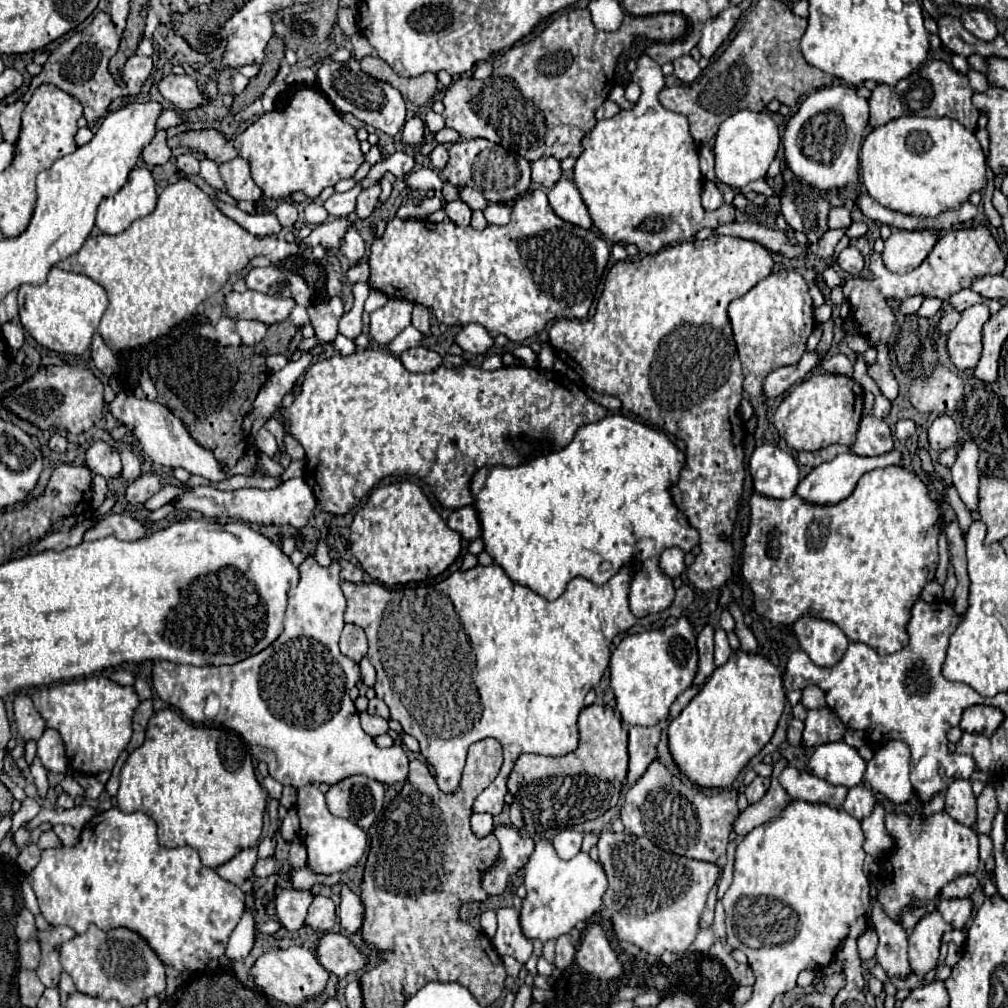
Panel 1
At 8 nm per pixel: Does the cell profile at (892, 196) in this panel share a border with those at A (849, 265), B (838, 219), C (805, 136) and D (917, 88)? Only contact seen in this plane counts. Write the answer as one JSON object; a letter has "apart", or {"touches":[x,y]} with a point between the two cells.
{"A":"apart","B":"apart","C":{"touches":[860,150]},"D":{"touches":[926,116]}}

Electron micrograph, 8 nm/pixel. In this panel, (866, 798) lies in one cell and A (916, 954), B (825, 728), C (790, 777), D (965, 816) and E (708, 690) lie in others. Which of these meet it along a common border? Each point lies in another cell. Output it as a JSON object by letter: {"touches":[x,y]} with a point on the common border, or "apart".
{"A":"apart","B":"apart","C":{"touches":[844,798]},"D":"apart","E":"apart"}

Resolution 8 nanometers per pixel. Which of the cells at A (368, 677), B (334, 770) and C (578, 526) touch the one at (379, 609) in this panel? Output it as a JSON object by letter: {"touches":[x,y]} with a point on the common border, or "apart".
{"A":{"touches":[373,668]},"B":{"touches":[345,601]},"C":{"touches":[570,581]}}

